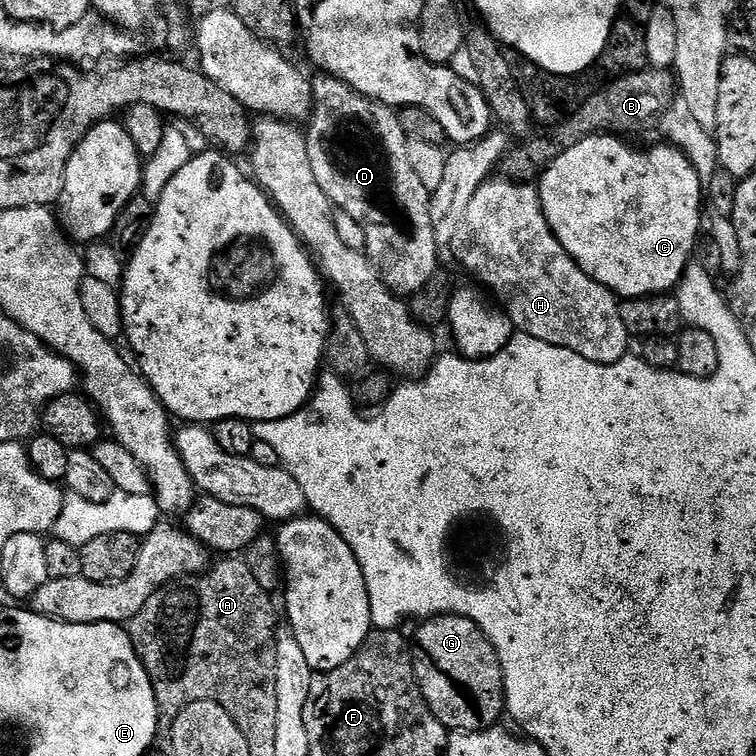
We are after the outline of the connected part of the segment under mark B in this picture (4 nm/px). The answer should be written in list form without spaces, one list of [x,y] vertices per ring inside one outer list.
[[[643,68],[640,72],[623,73],[605,88],[597,90],[593,96],[585,99],[582,107],[567,116],[561,124],[551,129],[552,140],[534,140],[528,138],[519,146],[505,152],[502,161],[503,175],[513,182],[532,182],[543,173],[544,169],[557,160],[570,146],[578,146],[578,142],[586,142],[588,136],[615,134],[627,137],[627,132],[648,132],[663,121],[666,110],[678,99],[678,85],[675,75],[667,68]]]

